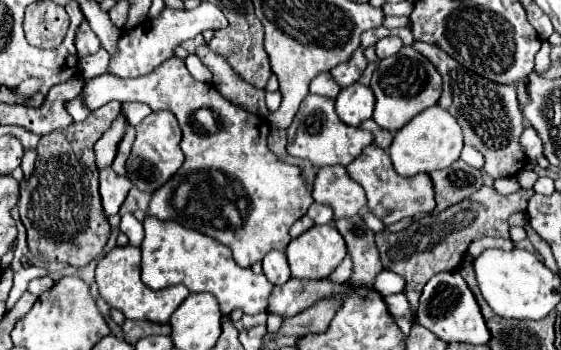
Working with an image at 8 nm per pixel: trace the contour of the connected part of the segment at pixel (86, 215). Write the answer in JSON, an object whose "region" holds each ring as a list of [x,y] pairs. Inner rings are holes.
{"region":[[[110,101],[92,111],[82,123],[74,123],[64,131],[54,131],[40,137],[36,169],[30,181],[20,183],[20,219],[28,231],[28,249],[40,261],[64,261],[74,267],[88,265],[106,245],[110,235],[108,219],[100,205],[98,195],[98,169],[94,165],[94,143],[110,127],[120,103]],[[72,217],[78,219],[78,255],[76,243],[72,249]],[[74,257],[74,259],[72,259]]]}

